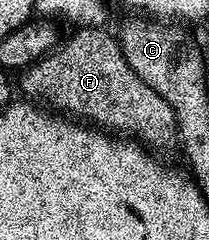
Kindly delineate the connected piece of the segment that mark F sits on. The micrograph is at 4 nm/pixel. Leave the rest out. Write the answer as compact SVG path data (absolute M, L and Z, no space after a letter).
M95 24L75 29L71 38L63 37L49 54L25 67L20 74L22 90L27 94L23 95L35 103L49 104L71 119L85 119L103 131L129 136L155 151L173 142L175 145L179 135L172 104L132 72L121 41L102 28Z

